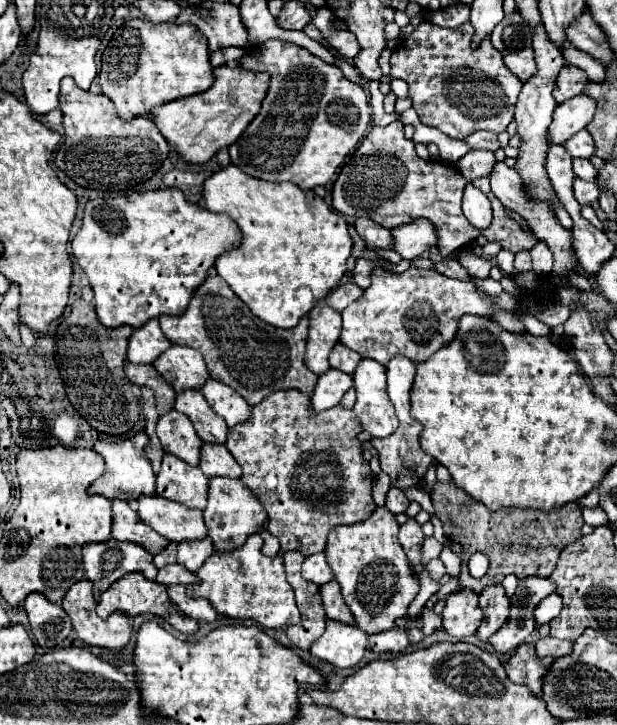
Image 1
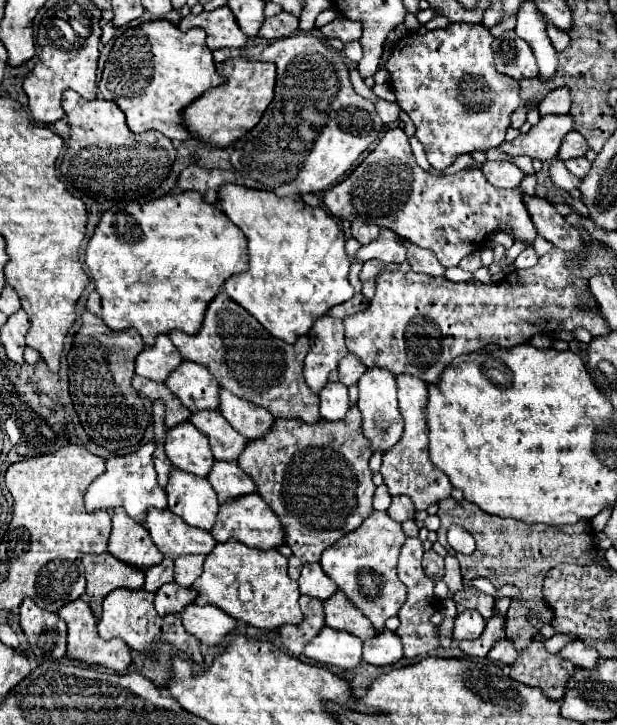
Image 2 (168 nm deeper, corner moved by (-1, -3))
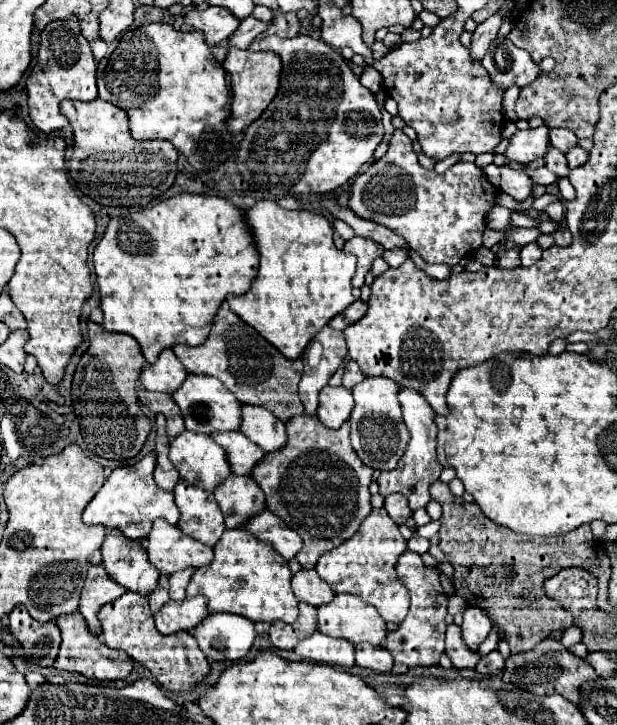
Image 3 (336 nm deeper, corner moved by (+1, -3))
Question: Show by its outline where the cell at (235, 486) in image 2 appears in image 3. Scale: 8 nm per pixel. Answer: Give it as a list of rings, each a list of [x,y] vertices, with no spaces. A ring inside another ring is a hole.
[[[231,473],[221,485],[217,485],[213,495],[223,511],[225,525],[229,529],[243,525],[245,519],[265,509],[265,497],[251,477]]]

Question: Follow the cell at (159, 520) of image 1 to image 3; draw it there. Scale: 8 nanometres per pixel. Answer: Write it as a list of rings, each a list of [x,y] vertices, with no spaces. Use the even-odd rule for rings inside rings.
[[[157,519],[147,537],[149,561],[159,573],[171,575],[187,567],[203,567],[213,561],[213,547],[193,541],[165,519]]]

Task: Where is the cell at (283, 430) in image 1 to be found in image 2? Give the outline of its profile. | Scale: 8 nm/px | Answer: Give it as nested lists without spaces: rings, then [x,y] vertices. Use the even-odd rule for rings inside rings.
[[[351,407],[341,421],[321,419],[315,425],[307,425],[299,419],[277,419],[265,437],[247,443],[237,465],[255,481],[257,493],[279,515],[293,555],[299,557],[301,563],[317,563],[327,547],[355,531],[373,511],[375,485],[371,481],[369,457],[371,449],[361,433],[361,413],[357,407]]]

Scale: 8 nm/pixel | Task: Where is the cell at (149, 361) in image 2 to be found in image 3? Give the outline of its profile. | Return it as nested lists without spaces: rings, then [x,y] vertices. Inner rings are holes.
[[[163,349],[155,363],[149,363],[141,369],[141,383],[149,391],[163,391],[173,393],[173,389],[181,387],[181,381],[185,381],[187,369],[177,361],[175,353],[171,349]]]

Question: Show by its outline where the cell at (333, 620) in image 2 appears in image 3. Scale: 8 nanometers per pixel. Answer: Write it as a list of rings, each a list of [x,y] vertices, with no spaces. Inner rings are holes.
[[[345,593],[335,595],[333,601],[321,605],[317,619],[317,631],[331,637],[349,639],[355,645],[363,641],[371,645],[381,645],[387,633],[385,621],[377,613],[377,609]]]

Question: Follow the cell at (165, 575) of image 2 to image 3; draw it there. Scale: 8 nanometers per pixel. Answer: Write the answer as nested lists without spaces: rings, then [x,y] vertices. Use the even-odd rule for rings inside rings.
[[[161,575],[161,577],[159,577],[159,585],[155,587],[155,591],[151,591],[151,593],[147,595],[147,601],[149,601],[153,613],[155,613],[157,609],[161,609],[161,605],[163,605],[165,601],[169,601],[169,575]]]

